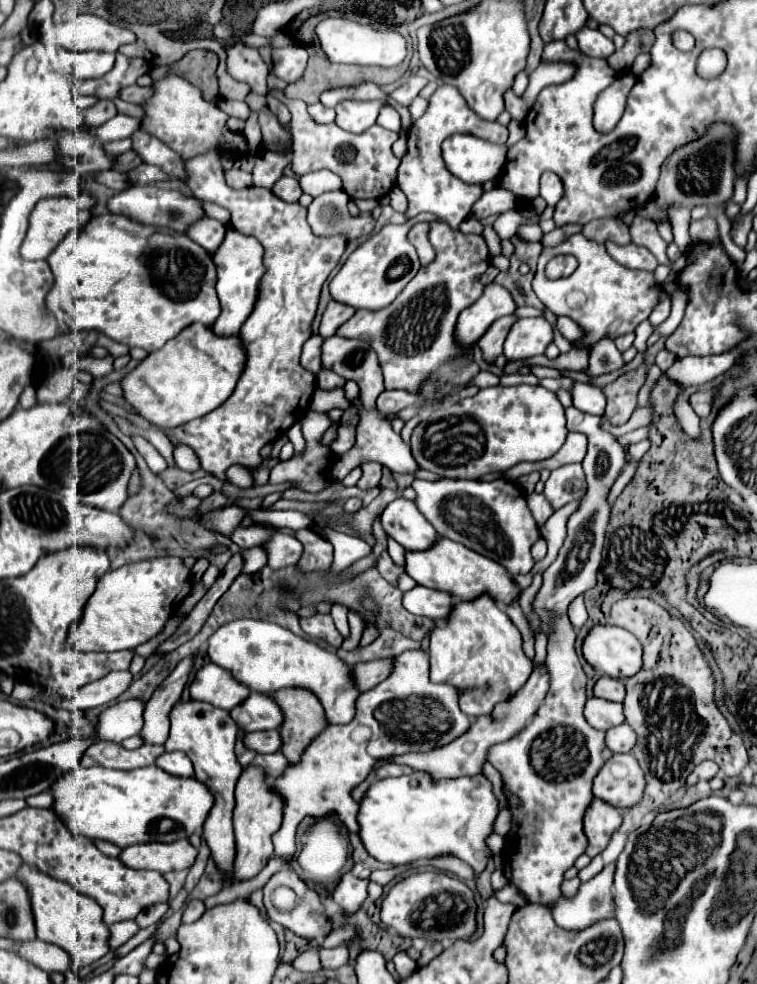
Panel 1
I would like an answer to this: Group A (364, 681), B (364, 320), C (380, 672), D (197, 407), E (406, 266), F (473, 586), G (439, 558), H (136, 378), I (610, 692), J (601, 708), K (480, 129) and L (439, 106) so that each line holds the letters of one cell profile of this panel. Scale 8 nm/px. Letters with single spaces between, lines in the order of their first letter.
A C
B
D H
E
F G
I
J
K L

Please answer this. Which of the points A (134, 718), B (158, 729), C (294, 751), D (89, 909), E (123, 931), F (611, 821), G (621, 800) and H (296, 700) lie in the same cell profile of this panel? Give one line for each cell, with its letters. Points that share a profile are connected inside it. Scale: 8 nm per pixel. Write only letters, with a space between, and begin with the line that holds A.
A
B
C H
D
E
F
G

